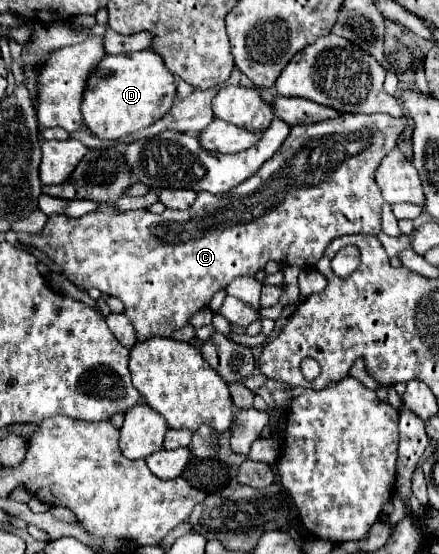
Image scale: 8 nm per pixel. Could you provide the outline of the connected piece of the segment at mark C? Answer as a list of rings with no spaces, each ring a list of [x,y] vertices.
[[[342,114],[334,120],[324,120],[324,122],[316,122],[316,124],[298,124],[290,130],[290,136],[286,138],[286,144],[282,146],[282,152],[278,152],[278,156],[274,156],[272,160],[268,160],[260,170],[258,176],[252,176],[250,180],[246,180],[246,184],[240,184],[230,196],[224,196],[220,200],[220,196],[210,196],[208,192],[198,192],[196,202],[192,204],[192,208],[188,210],[164,210],[160,216],[148,212],[148,210],[134,210],[134,212],[124,212],[118,214],[114,212],[114,208],[110,204],[100,204],[100,208],[96,212],[90,212],[82,218],[68,218],[68,216],[50,216],[46,222],[46,228],[42,234],[30,236],[30,234],[18,234],[18,238],[26,244],[34,244],[38,250],[42,250],[44,254],[48,254],[62,270],[64,276],[74,282],[76,286],[90,290],[90,288],[98,288],[104,296],[116,296],[124,302],[126,306],[126,316],[130,318],[130,322],[136,328],[138,334],[138,342],[146,342],[154,336],[162,336],[162,338],[170,338],[170,334],[178,328],[182,328],[184,324],[188,324],[190,316],[196,314],[198,310],[206,308],[214,296],[214,292],[224,290],[234,278],[238,276],[254,276],[258,270],[262,270],[266,266],[266,262],[276,260],[282,264],[290,264],[290,266],[298,266],[298,268],[314,268],[318,264],[318,260],[322,258],[322,252],[326,250],[326,246],[340,236],[346,234],[380,234],[382,228],[382,204],[384,198],[380,194],[380,188],[374,180],[374,172],[380,166],[382,158],[396,146],[400,134],[406,128],[406,118],[394,118],[388,114]]]

